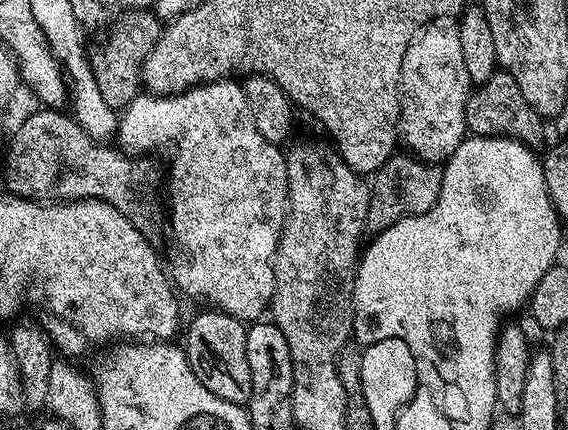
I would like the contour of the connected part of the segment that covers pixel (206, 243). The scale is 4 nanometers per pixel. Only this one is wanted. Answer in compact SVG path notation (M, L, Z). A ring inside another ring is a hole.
M238 79L214 80L211 84L199 84L196 88L186 88L175 96L157 96L140 94L133 103L118 117L117 144L124 153L155 152L159 147L175 148L171 156L171 232L179 243L179 249L169 264L169 276L174 287L184 297L196 296L199 300L208 300L208 305L218 311L227 312L244 322L255 322L259 316L271 307L271 299L275 293L275 251L283 233L283 219L287 216L287 158L284 149L278 148L275 140L265 138L265 134L257 130L253 112L244 92L244 85Z

